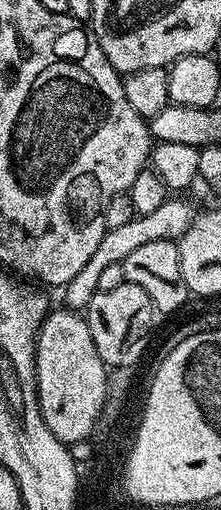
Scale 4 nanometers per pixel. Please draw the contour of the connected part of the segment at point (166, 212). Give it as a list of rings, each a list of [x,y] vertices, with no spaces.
[[[171,198],[165,201],[163,206],[159,207],[151,215],[136,217],[123,226],[119,226],[113,230],[108,229],[103,242],[99,244],[99,249],[95,250],[95,254],[91,256],[87,265],[83,266],[79,270],[79,274],[64,287],[63,292],[65,292],[66,307],[75,312],[84,311],[88,308],[91,298],[99,290],[99,278],[107,266],[121,263],[131,252],[138,249],[139,246],[146,245],[147,242],[180,239],[193,224],[194,219],[195,213],[193,213],[192,208],[187,203]]]

